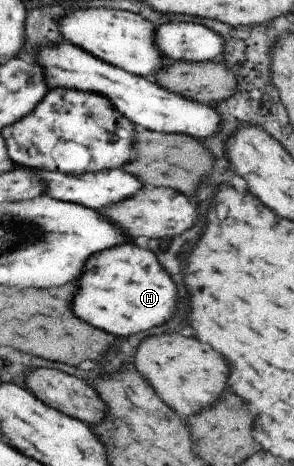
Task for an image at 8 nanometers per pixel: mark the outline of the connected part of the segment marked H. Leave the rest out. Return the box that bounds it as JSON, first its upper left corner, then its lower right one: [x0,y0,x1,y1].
[73,244,179,338]

